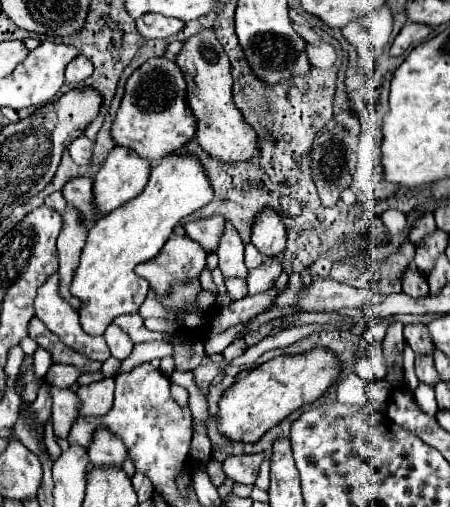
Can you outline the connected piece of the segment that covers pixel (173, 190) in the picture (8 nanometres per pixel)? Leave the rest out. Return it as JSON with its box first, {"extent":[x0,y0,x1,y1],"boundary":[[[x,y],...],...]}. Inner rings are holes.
{"extent":[70,151,212,335],"boundary":[[[174,151],[166,155],[150,173],[144,191],[116,211],[102,215],[88,231],[80,265],[72,279],[70,291],[82,299],[82,329],[102,335],[118,315],[138,313],[148,293],[148,281],[134,275],[134,267],[156,257],[174,227],[188,215],[200,211],[212,201],[212,183],[204,165],[192,155]]]}

